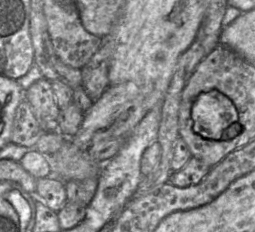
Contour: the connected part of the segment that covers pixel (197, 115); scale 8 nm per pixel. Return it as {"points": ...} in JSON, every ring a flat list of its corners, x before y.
{"points":[[210,90,198,95,191,116,195,133,205,139,218,140,224,130,237,120,237,110,224,94]]}

